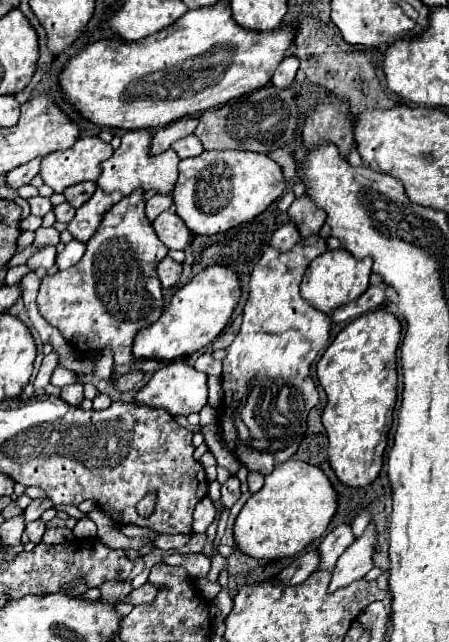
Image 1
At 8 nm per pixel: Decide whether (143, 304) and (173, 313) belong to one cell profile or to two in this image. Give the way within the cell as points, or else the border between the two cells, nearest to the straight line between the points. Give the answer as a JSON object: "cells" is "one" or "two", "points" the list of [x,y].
{"cells":"two","points":[[139,359],[132,352],[136,334],[140,330],[152,326],[154,322],[160,319],[161,313],[164,312],[167,298]]}

